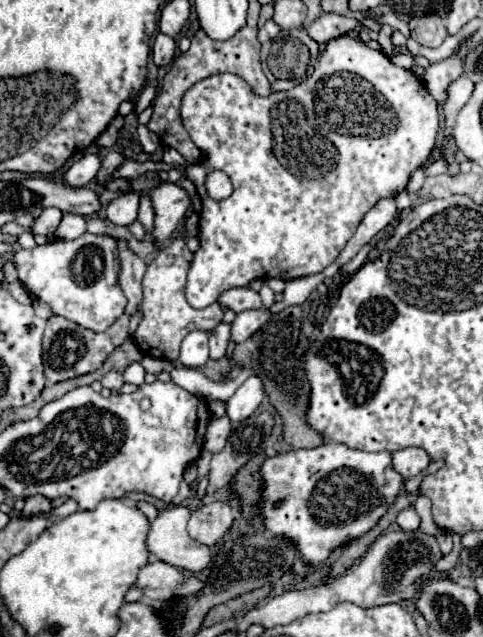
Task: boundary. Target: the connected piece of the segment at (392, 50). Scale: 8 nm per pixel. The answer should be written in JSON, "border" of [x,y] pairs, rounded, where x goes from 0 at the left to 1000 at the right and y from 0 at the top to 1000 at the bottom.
{"border":[[[793,38],[783,55],[783,66],[789,71],[797,85],[805,89],[816,89],[826,83],[843,83],[847,85],[841,72],[832,72],[826,75],[818,75],[810,66],[810,57],[814,52],[814,46],[803,38]]]}

